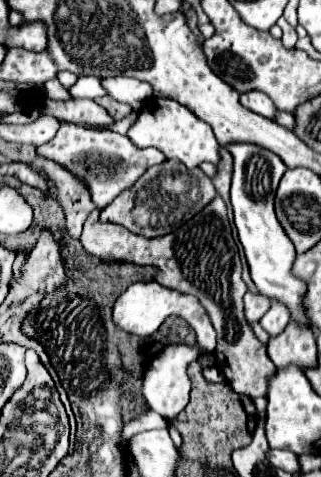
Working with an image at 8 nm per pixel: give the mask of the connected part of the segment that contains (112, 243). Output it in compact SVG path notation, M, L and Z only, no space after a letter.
M219 196L197 214L197 220L191 220L161 238L145 238L123 226L103 224L99 222L99 210L93 210L83 226L81 244L87 254L97 258L109 256L119 262L155 266L157 274L153 280L161 286L197 296L217 330L217 368L225 374L237 394L249 398L265 396L267 380L275 372L275 366L265 352L265 344L253 334L243 314L243 294L247 292L247 286L241 278L241 260L231 236L227 208Z

